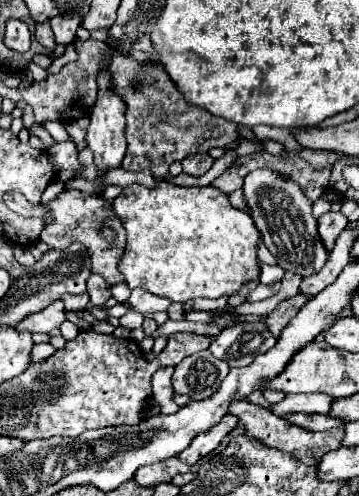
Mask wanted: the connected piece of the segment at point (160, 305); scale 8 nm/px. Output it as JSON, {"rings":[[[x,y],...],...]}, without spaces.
{"rings":[[[135,288],[131,292],[131,298],[129,298],[129,304],[135,312],[141,312],[141,314],[151,314],[151,312],[159,312],[159,310],[167,310],[171,306],[171,300],[167,298],[161,298],[161,296],[155,296],[155,294],[149,294],[141,288]]]}

